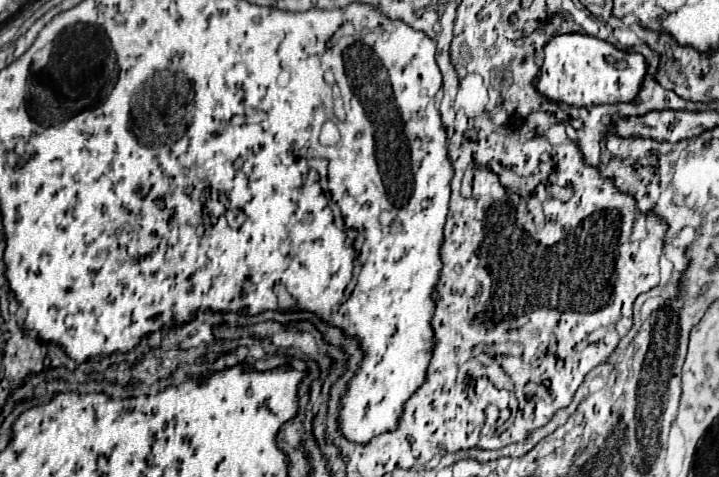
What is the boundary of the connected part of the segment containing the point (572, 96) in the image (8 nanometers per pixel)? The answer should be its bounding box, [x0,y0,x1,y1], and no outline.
[537,35,647,107]

